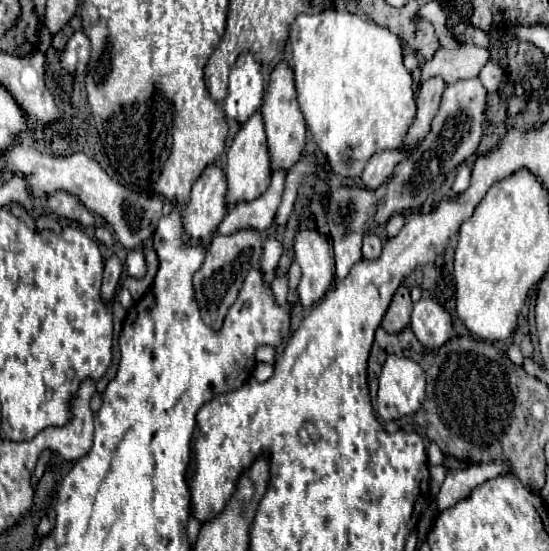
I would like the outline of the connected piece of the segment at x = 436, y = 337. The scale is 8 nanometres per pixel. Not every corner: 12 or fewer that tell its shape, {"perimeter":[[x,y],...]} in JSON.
{"perimeter":[[432,298],[414,304],[410,328],[428,348],[454,334],[450,312]]}

